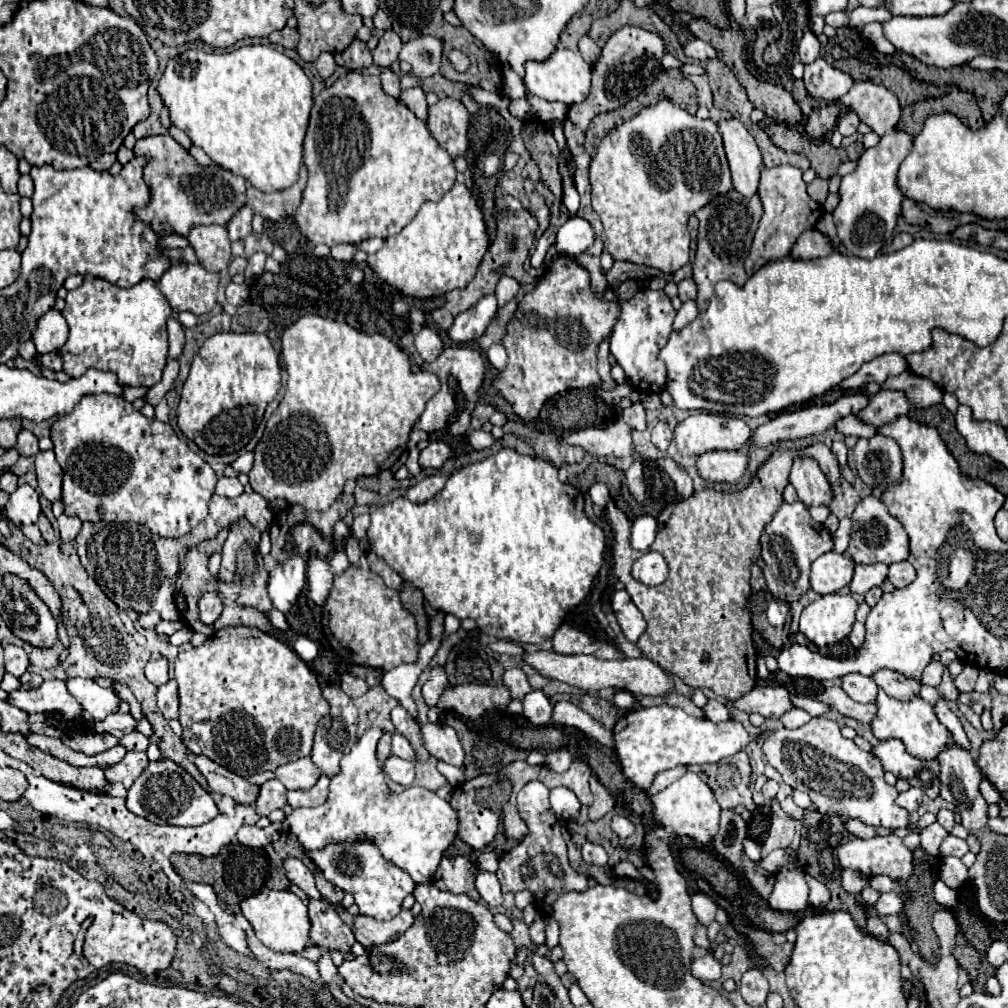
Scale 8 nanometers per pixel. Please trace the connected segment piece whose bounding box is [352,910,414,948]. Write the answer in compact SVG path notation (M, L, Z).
M402 910L396 918L386 920L386 922L372 920L370 916L356 916L352 928L354 928L356 940L364 948L370 948L370 946L380 946L380 944L388 944L388 942L396 940L412 924L414 924L412 912L410 910Z

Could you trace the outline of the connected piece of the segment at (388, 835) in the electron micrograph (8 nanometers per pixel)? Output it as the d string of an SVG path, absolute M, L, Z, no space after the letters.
M370 728L342 758L342 772L332 778L328 800L322 806L294 808L284 822L296 834L304 852L322 850L328 844L372 840L386 862L408 872L416 884L428 884L444 852L456 838L458 814L436 792L422 786L410 786L408 794L394 794L376 758L376 742L380 736L382 732L378 728Z

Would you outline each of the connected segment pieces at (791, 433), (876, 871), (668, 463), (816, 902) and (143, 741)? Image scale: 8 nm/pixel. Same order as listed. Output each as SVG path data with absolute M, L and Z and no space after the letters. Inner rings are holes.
M848 394L848 396L842 396L840 400L836 400L834 404L826 404L826 406L806 406L806 408L800 408L800 410L794 410L794 412L782 412L776 418L772 418L770 422L754 428L750 440L752 440L754 446L766 448L766 446L772 446L772 444L782 442L782 440L798 440L798 438L806 438L806 436L812 436L812 434L820 434L826 428L834 426L834 422L840 416L848 416L852 412L856 414L866 404L868 404L868 396L866 394Z
M896 834L874 836L870 840L854 838L838 848L838 860L842 868L860 872L866 878L886 874L902 884L914 870L912 852Z
M660 458L660 460L654 460L654 462L660 470L664 470L674 480L676 490L682 498L690 498L694 494L694 482L692 482L690 474L684 468L680 468L672 458Z
M806 874L806 882L810 886L810 904L816 908L824 906L824 902L828 902L828 896L830 896L828 888L822 882L818 882L816 878L812 878L810 874Z
M132 732L132 734L124 736L124 738L120 740L120 744L122 744L126 750L146 752L146 750L148 750L148 744L150 744L150 740L148 740L144 734L140 734L140 732Z

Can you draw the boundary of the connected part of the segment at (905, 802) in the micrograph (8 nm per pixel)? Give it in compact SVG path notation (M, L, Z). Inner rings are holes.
M910 786L906 792L900 792L900 796L896 798L896 804L898 806L902 806L902 808L906 808L908 812L914 812L914 810L918 810L918 806L922 804L922 790L920 788L916 788L916 786Z

